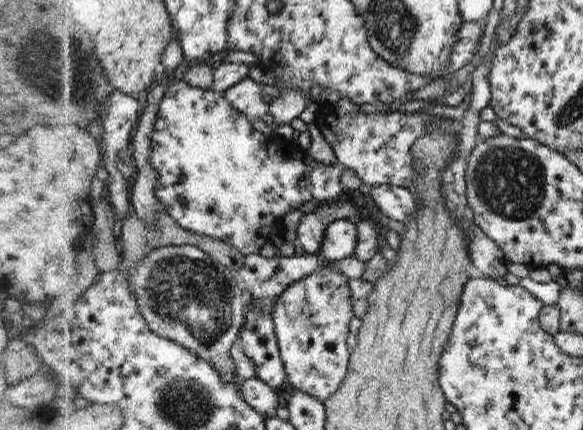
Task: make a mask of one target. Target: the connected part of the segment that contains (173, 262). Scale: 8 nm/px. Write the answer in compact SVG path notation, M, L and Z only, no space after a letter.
M166 246L152 250L152 253L132 270L129 280L137 295L141 312L148 318L149 324L157 334L176 340L189 348L189 351L215 362L220 374L224 374L224 382L232 382L234 378L238 378L239 362L233 358L231 352L239 336L242 336L248 319L249 295L242 287L237 272L217 261L201 247Z

